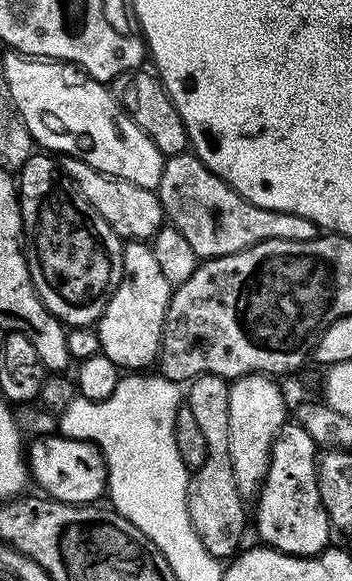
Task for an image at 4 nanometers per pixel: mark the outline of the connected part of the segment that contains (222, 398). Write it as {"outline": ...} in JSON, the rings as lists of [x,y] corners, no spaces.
{"outline":[[[208,373],[198,375],[191,380],[186,389],[186,406],[190,408],[192,414],[206,439],[207,459],[204,465],[191,474],[187,487],[187,507],[191,523],[200,537],[204,547],[211,556],[219,561],[231,558],[236,552],[236,548],[246,527],[246,506],[245,500],[239,493],[236,486],[235,473],[232,470],[231,454],[228,453],[228,393],[230,392],[229,382],[219,377],[219,375]]]}

